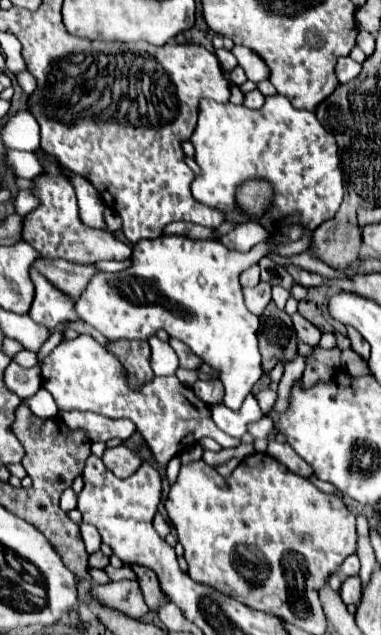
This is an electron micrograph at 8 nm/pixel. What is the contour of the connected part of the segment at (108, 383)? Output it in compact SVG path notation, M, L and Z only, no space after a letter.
M78 335L72 341L62 341L48 357L42 361L42 387L46 387L60 409L80 409L96 413L118 413L106 417L126 417L130 419L138 433L144 437L158 465L166 467L172 457L184 451L184 447L200 441L202 437L212 437L222 447L236 447L240 441L226 435L212 421L210 405L196 397L196 393L178 381L178 377L158 377L154 375L140 389L130 389L128 373L120 359L94 341L90 335Z

